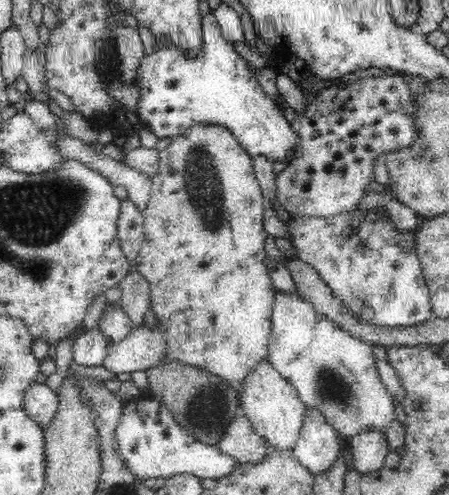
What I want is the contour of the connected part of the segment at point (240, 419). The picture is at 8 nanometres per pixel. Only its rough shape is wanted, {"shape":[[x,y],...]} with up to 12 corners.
{"shape":[[238,414],[216,446],[240,464],[268,456],[267,440]]}

